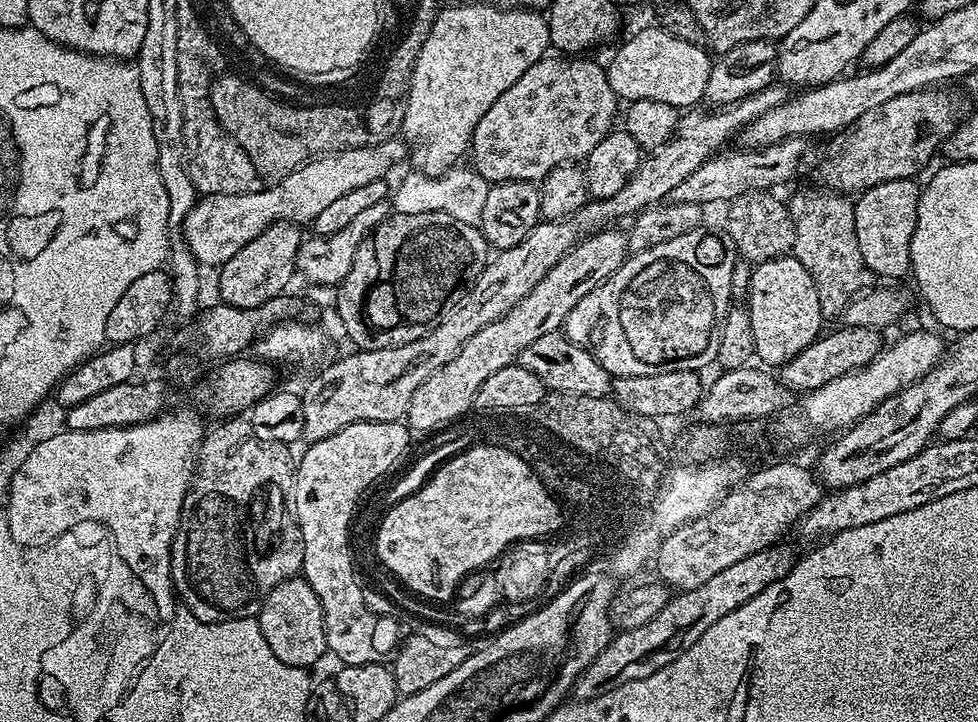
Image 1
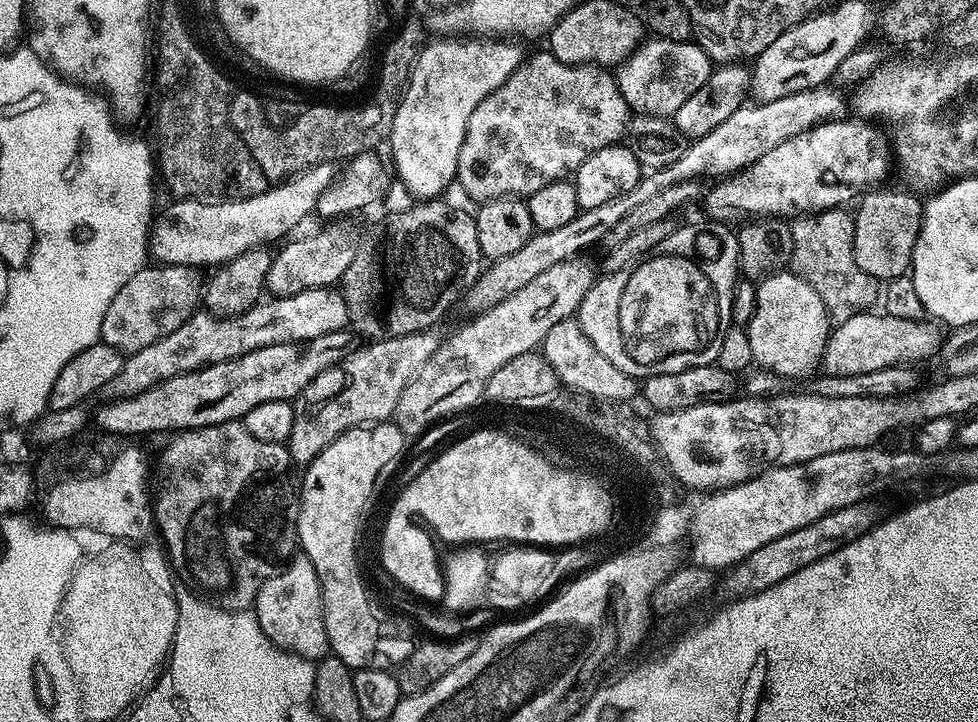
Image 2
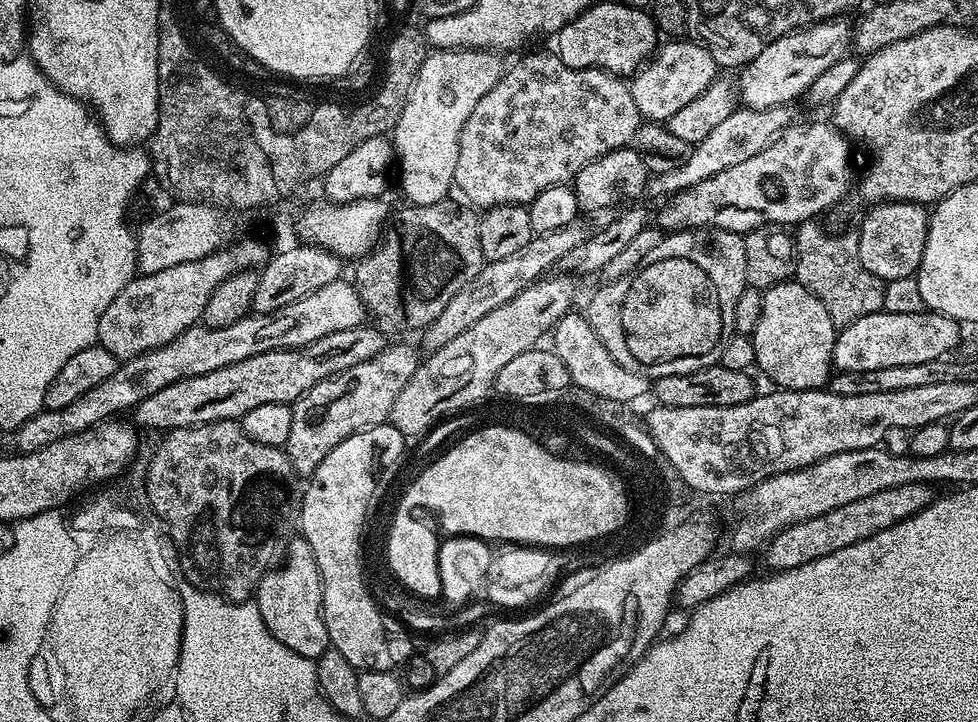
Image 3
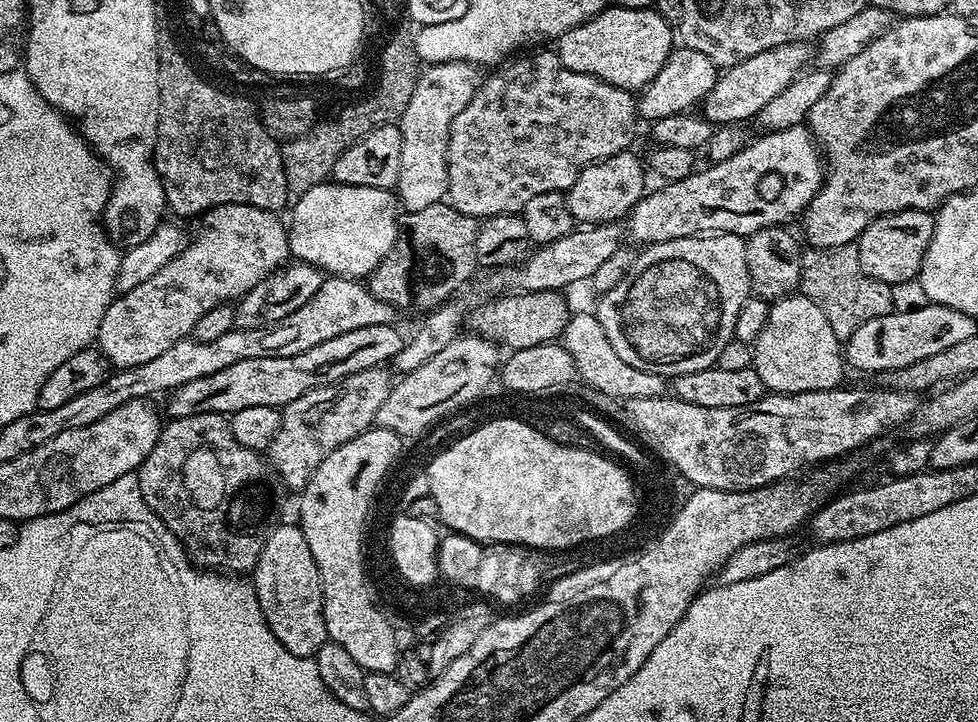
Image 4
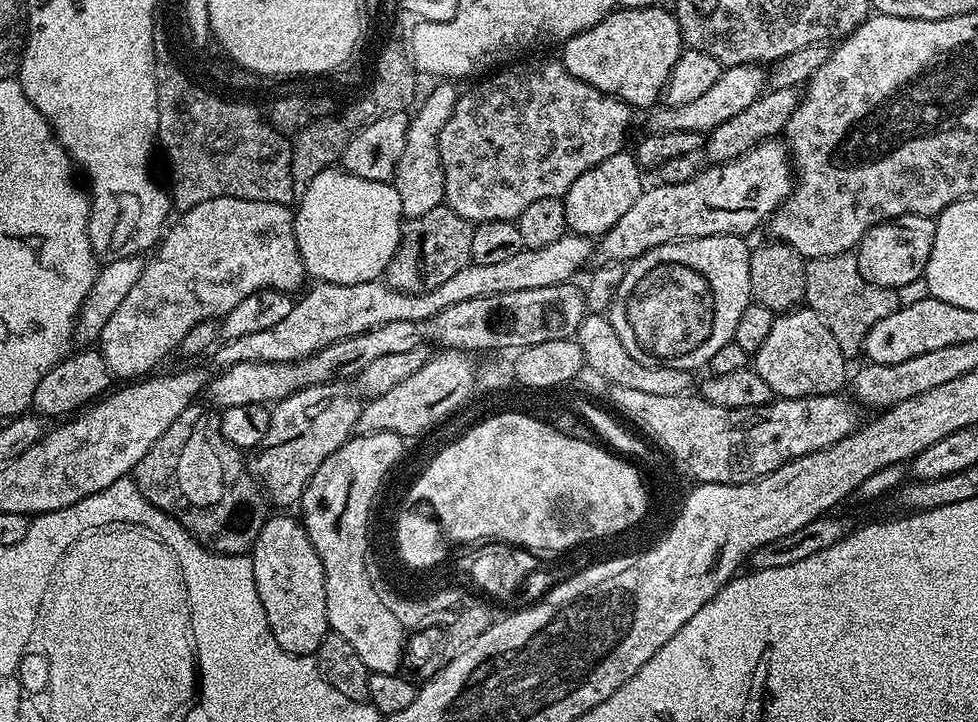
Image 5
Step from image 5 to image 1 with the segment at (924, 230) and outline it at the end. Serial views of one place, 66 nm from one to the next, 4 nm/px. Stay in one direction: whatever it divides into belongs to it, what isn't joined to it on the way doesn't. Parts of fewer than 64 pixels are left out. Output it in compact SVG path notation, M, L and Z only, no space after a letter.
M915 179L891 180L878 186L866 189L855 197L854 230L858 234L858 250L862 250L862 258L872 271L873 277L885 276L885 281L894 282L899 276L907 277L912 267L910 258L910 242L914 238L914 226L918 222L918 202L920 201L921 185Z

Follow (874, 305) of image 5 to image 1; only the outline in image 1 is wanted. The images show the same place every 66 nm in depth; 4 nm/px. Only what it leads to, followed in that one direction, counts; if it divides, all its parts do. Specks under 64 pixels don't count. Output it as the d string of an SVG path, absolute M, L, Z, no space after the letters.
M819 191L800 192L787 201L794 222L792 252L798 262L810 270L810 278L814 278L820 313L825 318L840 318L853 299L873 287L874 277L862 258L862 250L858 250L858 234L854 230L855 203L845 193Z

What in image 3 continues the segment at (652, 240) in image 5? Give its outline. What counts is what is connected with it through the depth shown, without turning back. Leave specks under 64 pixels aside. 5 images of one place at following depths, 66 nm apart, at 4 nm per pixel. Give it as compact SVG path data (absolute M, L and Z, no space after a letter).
M831 123L825 124L800 124L785 130L784 133L770 146L766 146L766 150L762 150L758 154L754 154L754 158L746 158L746 162L738 162L738 166L730 166L729 169L723 169L721 173L716 173L705 181L700 181L693 185L692 188L687 188L684 191L679 191L675 195L669 195L663 201L664 204L660 208L660 223L659 227L665 233L671 234L673 232L682 232L689 228L721 228L722 230L730 230L731 232L739 232L747 234L754 228L763 228L765 226L799 226L805 222L811 221L819 212L824 212L827 208L832 208L844 195L848 192L848 187L853 187L854 176L852 180L852 148L849 137L845 136L839 128L833 126Z

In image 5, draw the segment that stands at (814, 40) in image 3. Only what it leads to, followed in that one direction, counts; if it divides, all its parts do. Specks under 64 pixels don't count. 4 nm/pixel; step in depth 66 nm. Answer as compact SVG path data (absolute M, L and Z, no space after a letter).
M743 64L733 68L724 68L718 82L714 82L714 86L710 86L710 90L703 92L700 97L694 98L694 102L682 102L682 106L657 107L651 113L653 116L648 120L647 131L653 133L690 130L701 134L710 133L722 122L726 122L726 118L732 118L734 115L740 114L742 110L748 109L760 98L765 88L766 72L759 64Z

